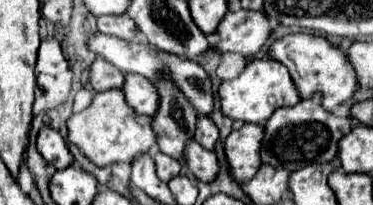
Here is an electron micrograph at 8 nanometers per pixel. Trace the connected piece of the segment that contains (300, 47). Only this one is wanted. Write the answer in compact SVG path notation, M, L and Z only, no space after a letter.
M293 33L283 39L277 39L271 45L271 57L283 63L291 79L295 81L299 93L303 99L311 99L315 93L323 93L323 107L327 111L333 111L337 105L349 101L357 91L357 75L353 65L349 63L345 51L339 47L333 47L325 37L311 35L311 33Z

